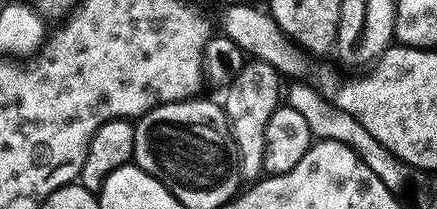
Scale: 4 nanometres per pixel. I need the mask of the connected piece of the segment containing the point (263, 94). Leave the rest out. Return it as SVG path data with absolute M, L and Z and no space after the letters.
M255 59L245 60L242 71L223 90L222 108L228 120L228 130L236 144L236 159L240 162L240 176L245 182L252 183L264 173L266 155L266 123L270 115L282 104L280 97L282 76L270 63Z

